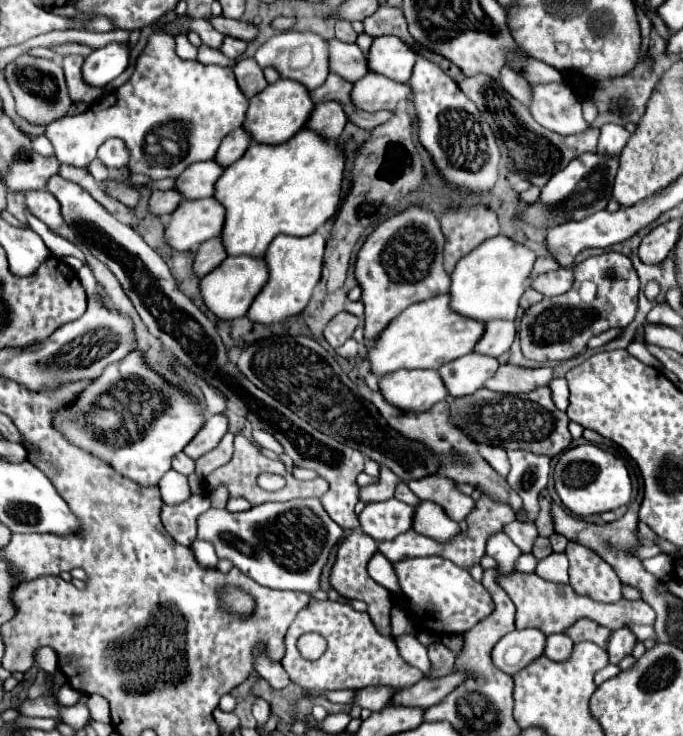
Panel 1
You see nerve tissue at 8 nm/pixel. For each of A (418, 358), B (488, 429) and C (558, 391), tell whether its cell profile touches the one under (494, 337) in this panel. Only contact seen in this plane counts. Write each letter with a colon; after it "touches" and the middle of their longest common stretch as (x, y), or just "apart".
A: touches (480, 336)
B: apart
C: apart

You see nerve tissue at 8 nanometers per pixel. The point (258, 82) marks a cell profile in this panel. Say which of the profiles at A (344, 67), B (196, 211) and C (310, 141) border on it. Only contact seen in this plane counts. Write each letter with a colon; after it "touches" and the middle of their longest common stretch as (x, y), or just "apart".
A: apart
B: apart
C: apart

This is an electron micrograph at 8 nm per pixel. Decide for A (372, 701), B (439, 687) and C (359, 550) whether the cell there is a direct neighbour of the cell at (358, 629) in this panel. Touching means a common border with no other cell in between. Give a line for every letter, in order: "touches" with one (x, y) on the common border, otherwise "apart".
A: touches (377, 685)
B: touches (410, 685)
C: touches (375, 625)

